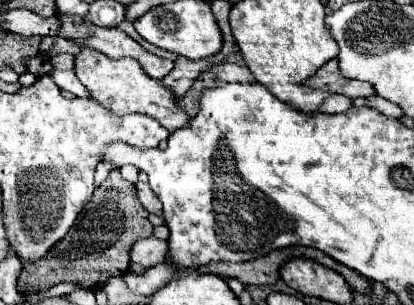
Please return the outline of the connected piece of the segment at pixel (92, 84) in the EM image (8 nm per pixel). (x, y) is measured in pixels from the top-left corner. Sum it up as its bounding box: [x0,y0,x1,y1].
[75,47,189,133]

